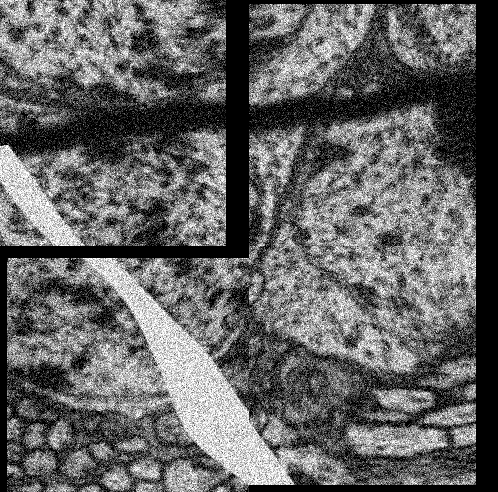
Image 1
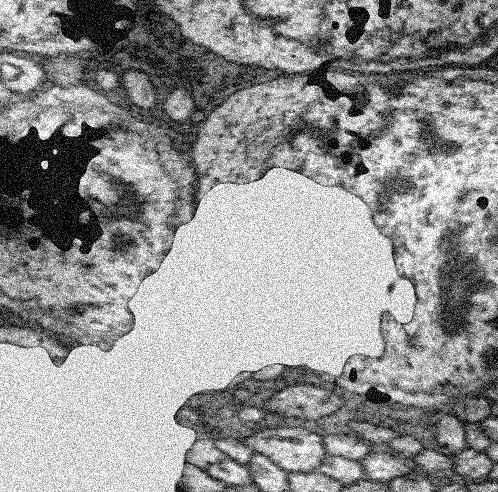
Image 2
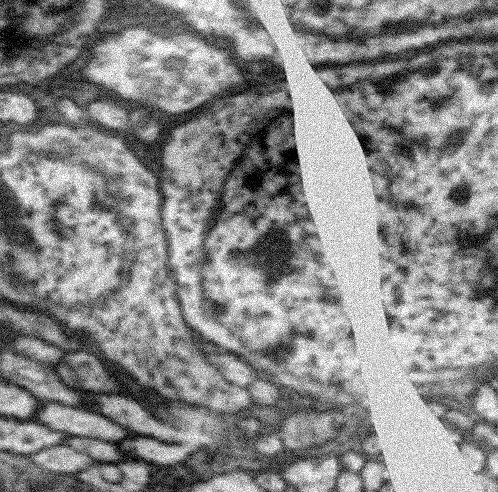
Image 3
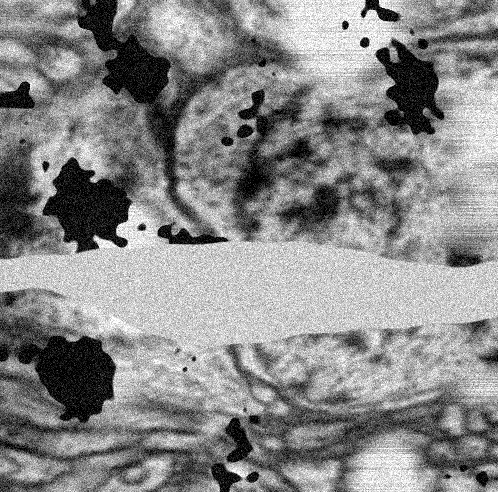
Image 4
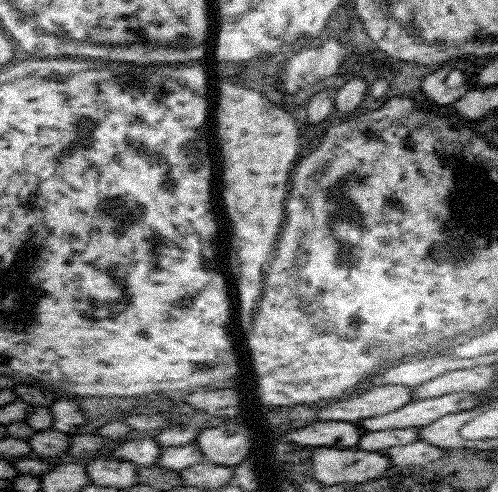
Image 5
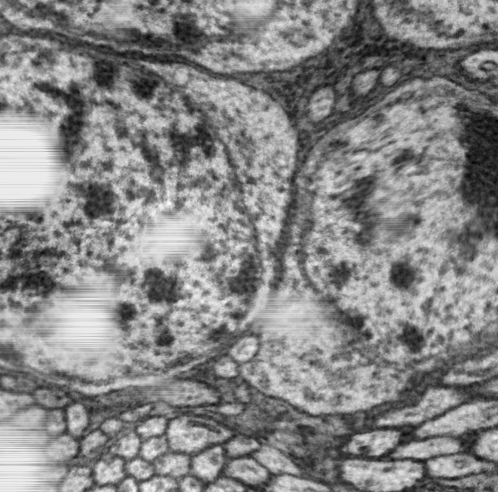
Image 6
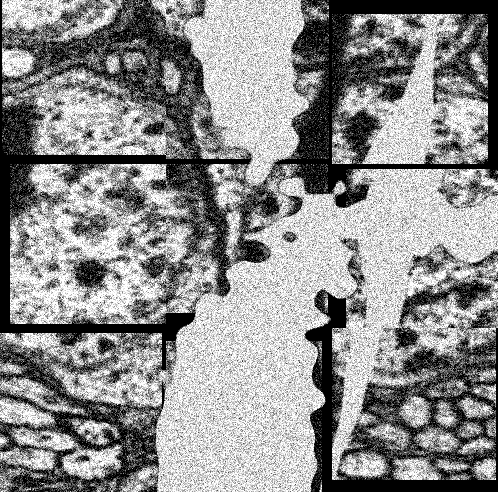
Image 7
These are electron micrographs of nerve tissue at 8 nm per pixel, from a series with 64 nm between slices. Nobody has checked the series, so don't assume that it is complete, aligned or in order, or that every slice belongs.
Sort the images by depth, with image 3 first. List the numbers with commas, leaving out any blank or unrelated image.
3, 4, 5, 2, 6, 7, 1

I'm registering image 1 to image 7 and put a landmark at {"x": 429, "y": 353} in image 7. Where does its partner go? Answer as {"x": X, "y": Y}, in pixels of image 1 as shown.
{"x": 56, "y": 373}

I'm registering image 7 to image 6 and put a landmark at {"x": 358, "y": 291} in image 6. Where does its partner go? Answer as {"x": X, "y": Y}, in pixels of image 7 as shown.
{"x": 136, "y": 284}

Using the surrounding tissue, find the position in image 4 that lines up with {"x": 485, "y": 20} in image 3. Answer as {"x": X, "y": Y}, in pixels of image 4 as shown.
{"x": 458, "y": 19}

